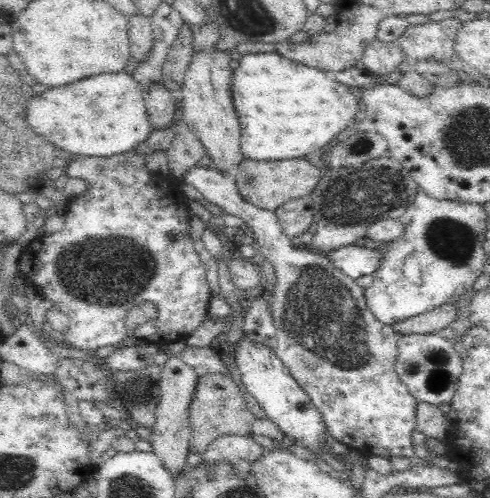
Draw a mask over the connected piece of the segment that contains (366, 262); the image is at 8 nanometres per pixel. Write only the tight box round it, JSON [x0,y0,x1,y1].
[327,244,384,281]

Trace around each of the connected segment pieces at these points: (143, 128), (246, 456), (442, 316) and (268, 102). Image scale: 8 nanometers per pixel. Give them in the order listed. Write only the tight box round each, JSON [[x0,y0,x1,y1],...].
[[25,74,154,157],[202,434,268,476],[394,304,458,336],[231,52,358,160]]

